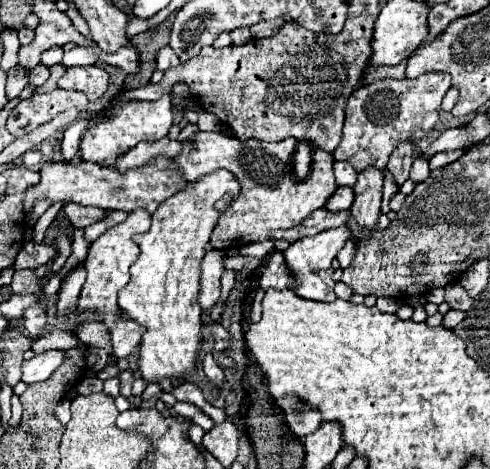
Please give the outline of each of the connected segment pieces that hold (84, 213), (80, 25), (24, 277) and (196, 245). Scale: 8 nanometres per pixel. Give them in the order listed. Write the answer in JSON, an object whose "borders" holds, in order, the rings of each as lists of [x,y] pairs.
{"borders":[[[[77,203],[66,204],[63,209],[75,228],[87,228],[89,224],[93,224],[105,216],[103,208],[91,208],[91,206],[82,206]]],[[[69,3],[69,9],[66,12],[71,21],[73,22],[75,28],[87,39],[94,41],[90,34],[89,27],[86,20],[80,15],[80,13],[75,9],[73,3]]],[[[17,270],[11,282],[13,294],[19,294],[19,290],[41,290],[41,284],[33,270]]],[[[217,170],[165,200],[153,214],[151,230],[133,238],[139,244],[141,254],[129,270],[129,284],[119,292],[119,306],[145,328],[139,346],[139,370],[147,382],[159,378],[183,378],[195,368],[197,352],[201,348],[200,264],[205,256],[205,244],[209,242],[219,216],[215,202],[225,194],[235,192],[239,192],[235,176],[227,170]]]]}

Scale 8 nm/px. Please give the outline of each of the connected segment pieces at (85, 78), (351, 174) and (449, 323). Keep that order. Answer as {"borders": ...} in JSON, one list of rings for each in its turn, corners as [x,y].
{"borders":[[[[77,66],[67,68],[65,74],[57,80],[57,86],[63,90],[81,90],[91,102],[101,98],[109,86],[109,76],[99,66]]],[[[335,162],[335,182],[337,186],[353,186],[357,180],[357,172],[347,162]]],[[[449,310],[445,316],[443,316],[443,328],[447,330],[453,330],[461,320],[465,318],[465,312],[459,312],[459,310]]]]}

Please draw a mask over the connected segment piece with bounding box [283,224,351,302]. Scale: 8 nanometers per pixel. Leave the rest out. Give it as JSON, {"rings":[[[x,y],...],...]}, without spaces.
{"rings":[[[339,226],[339,228],[331,228],[331,230],[323,230],[317,236],[311,238],[301,238],[297,242],[293,242],[285,252],[285,260],[287,266],[291,268],[295,280],[299,282],[299,286],[295,288],[295,294],[307,300],[319,300],[319,302],[333,302],[337,296],[333,292],[333,258],[337,256],[337,252],[345,246],[345,242],[351,238],[351,230],[349,226]]]}

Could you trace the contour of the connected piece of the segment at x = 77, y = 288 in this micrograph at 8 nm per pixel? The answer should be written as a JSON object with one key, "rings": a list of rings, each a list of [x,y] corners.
{"rings":[[[77,266],[61,284],[61,290],[59,290],[59,302],[57,302],[57,308],[59,312],[57,314],[71,314],[77,300],[79,300],[79,292],[81,292],[81,286],[85,282],[85,268],[83,266]]]}

